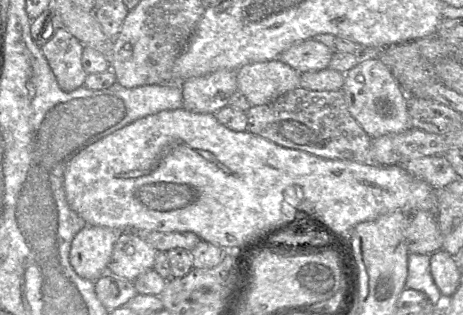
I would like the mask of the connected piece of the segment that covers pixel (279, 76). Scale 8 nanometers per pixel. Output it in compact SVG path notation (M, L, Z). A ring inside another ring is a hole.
M279 59L249 63L237 70L237 85L251 106L263 105L300 87L300 73Z

